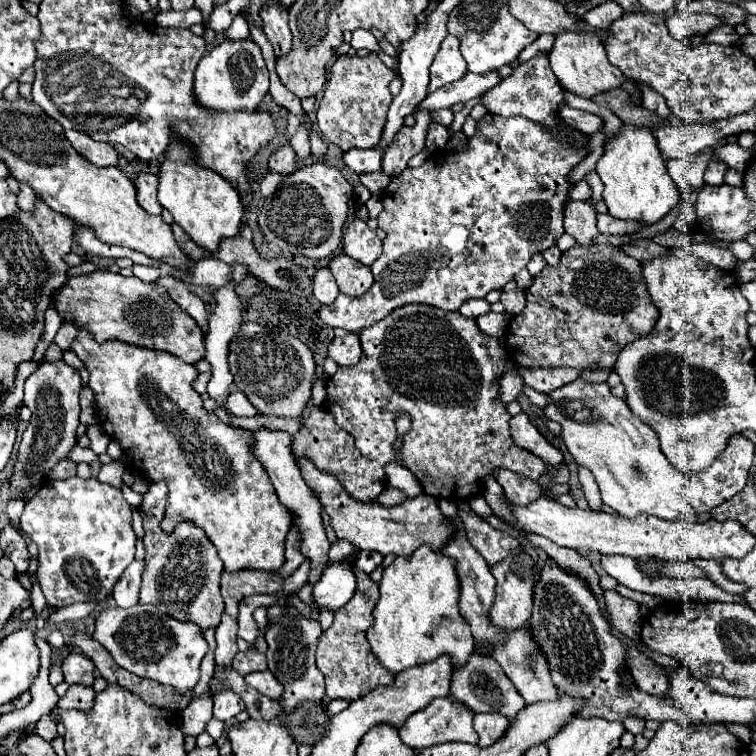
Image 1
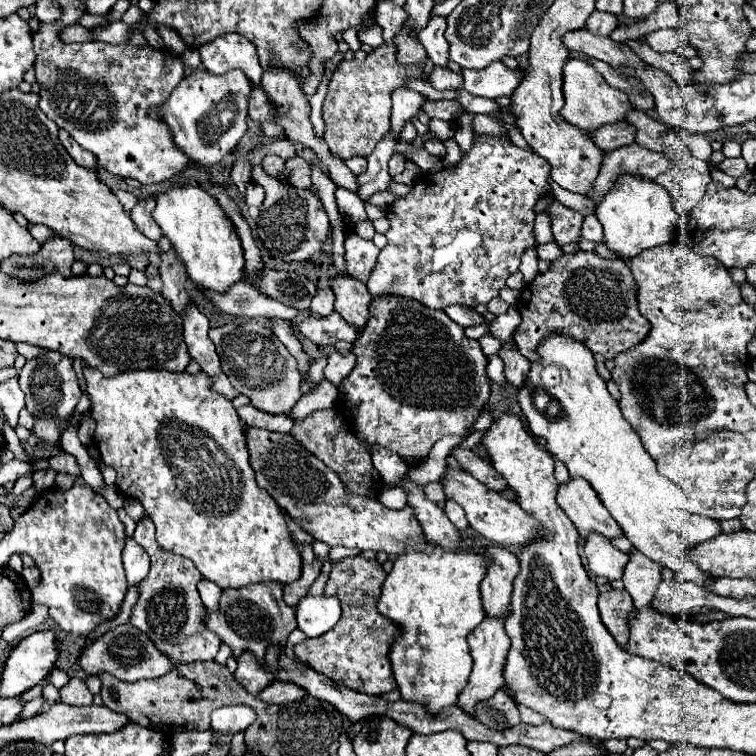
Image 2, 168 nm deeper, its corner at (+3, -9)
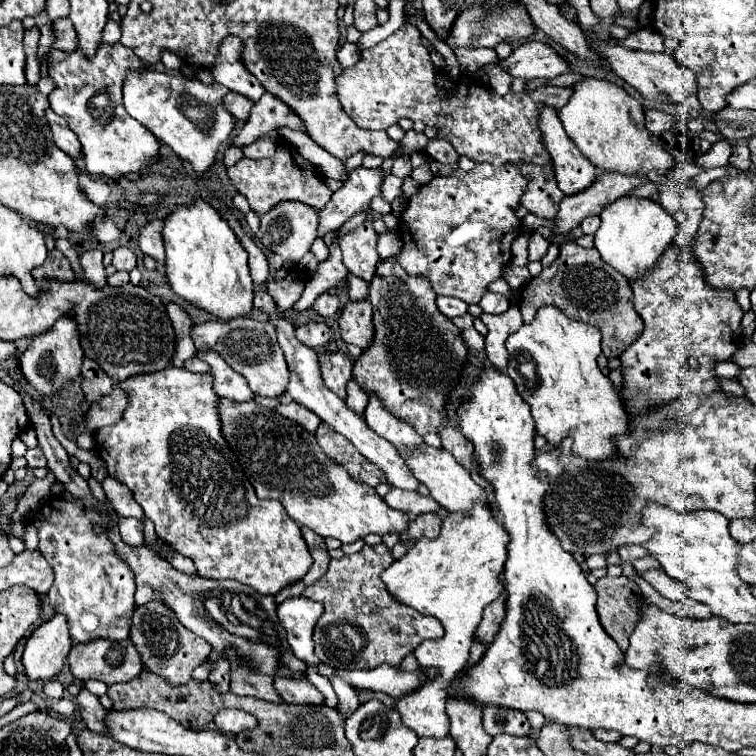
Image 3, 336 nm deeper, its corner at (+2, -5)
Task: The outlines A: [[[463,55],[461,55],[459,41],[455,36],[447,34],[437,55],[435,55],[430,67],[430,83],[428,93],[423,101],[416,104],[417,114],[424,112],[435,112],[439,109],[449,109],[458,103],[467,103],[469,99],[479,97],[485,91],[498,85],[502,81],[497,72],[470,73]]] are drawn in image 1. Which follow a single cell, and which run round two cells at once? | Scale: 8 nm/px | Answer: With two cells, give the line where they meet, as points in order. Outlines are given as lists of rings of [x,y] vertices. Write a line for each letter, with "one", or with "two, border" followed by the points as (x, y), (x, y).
A: two, border (467, 71), (457, 80), (453, 80), (434, 91), (428, 92)

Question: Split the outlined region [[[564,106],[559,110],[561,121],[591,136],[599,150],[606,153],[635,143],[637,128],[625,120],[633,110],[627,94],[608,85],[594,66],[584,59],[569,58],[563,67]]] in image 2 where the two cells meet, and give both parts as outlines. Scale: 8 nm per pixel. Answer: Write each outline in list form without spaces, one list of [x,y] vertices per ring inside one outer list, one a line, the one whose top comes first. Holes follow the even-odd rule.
[[[569,58],[566,61],[563,67],[562,91],[565,104],[559,110],[561,121],[589,136],[594,136],[595,130],[604,125],[621,122],[633,110],[628,95],[608,85],[594,66],[584,59]]]
[[[625,119],[611,125],[604,125],[599,130],[595,130],[591,140],[598,146],[599,150],[606,153],[616,150],[622,146],[629,146],[635,143],[637,128]]]

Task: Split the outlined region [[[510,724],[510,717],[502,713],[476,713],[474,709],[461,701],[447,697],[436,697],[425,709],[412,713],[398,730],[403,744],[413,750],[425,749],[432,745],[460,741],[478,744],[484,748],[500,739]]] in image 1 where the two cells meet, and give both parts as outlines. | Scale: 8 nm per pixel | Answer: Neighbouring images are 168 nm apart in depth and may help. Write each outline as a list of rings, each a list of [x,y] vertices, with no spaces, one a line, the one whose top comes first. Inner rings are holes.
[[[452,696],[436,697],[425,709],[412,713],[398,732],[403,744],[416,751],[432,747],[432,745],[455,741],[478,744],[479,735],[473,725],[475,715],[474,709],[456,700],[456,698],[452,698]]]
[[[476,713],[473,725],[479,735],[478,745],[484,748],[500,739],[510,724],[510,717],[502,713]]]

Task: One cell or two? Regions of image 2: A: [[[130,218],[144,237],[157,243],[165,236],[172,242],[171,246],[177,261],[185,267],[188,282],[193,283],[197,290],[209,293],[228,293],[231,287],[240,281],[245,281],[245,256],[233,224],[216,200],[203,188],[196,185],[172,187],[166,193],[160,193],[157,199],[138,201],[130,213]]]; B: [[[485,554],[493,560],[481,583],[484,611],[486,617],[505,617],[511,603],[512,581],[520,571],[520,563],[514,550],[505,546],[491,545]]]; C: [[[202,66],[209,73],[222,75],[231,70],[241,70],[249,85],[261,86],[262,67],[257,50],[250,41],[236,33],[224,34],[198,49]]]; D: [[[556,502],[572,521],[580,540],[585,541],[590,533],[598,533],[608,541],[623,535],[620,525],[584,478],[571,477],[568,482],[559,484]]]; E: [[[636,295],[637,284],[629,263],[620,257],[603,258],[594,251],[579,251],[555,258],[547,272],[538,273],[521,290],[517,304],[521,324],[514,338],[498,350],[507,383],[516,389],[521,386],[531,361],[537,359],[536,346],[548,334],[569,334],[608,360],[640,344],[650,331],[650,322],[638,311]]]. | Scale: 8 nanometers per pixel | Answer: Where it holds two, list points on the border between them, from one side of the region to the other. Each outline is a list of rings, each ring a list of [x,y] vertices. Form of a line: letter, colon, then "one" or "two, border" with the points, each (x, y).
A: two, border (155, 199), (152, 217), (163, 235)
B: one
C: one
D: one
E: two, border (513, 338), (517, 349), (530, 361)

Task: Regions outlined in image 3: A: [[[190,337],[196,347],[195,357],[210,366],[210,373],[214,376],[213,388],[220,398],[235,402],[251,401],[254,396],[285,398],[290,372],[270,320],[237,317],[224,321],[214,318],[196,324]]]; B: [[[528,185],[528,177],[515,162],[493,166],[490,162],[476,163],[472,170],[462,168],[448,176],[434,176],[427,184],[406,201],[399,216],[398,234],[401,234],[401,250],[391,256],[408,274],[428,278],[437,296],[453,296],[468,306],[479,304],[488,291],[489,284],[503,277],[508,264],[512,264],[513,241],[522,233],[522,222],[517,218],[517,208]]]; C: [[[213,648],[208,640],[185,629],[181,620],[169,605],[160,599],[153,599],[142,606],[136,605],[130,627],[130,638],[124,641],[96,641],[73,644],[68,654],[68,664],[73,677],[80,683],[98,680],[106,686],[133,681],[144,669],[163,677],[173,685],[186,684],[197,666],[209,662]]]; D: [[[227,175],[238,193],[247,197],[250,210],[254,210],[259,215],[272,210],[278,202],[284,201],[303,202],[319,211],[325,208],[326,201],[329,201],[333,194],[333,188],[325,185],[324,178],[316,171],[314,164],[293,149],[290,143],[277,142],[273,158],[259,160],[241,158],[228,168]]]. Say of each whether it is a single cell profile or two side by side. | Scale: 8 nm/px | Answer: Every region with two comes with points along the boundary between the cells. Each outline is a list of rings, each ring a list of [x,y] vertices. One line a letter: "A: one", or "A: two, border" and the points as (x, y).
A: two, border (196, 350), (206, 347), (212, 348), (244, 379), (248, 387), (256, 395)
B: one
C: two, border (130, 638), (140, 654), (144, 668)
D: one

